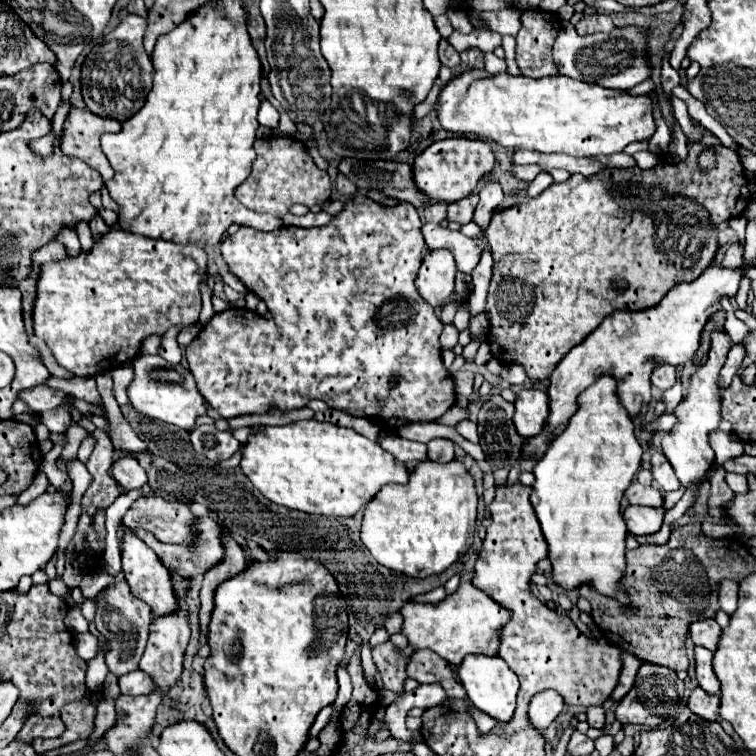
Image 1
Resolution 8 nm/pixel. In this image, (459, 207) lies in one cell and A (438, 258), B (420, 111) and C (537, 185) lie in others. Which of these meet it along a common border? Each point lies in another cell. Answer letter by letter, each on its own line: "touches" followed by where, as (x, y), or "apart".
A: apart
B: apart
C: apart

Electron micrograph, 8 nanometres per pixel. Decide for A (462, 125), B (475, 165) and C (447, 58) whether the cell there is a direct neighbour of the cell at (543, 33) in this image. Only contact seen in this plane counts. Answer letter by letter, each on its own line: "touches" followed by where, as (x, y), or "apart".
A: touches (538, 77)
B: apart
C: apart

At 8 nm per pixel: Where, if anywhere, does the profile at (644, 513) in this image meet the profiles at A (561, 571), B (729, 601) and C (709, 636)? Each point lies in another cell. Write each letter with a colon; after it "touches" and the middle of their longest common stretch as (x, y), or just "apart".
A: touches (624, 521)
B: apart
C: apart

